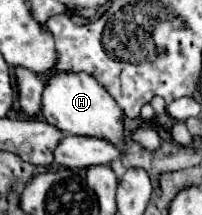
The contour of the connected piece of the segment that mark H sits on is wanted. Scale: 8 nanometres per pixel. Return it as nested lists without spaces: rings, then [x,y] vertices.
[[[58,72],[50,78],[44,94],[42,94],[42,118],[56,126],[58,130],[66,130],[74,136],[92,136],[108,140],[116,146],[126,142],[124,136],[124,112],[114,102],[114,98],[88,74],[64,74]]]

